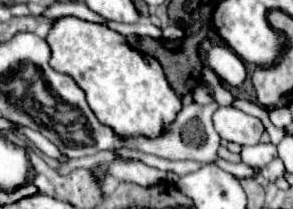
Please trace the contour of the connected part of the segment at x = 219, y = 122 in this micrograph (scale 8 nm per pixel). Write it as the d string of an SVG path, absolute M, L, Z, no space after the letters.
M223 107L213 113L215 131L225 141L235 141L239 145L257 145L261 133L265 131L263 123L235 107Z

